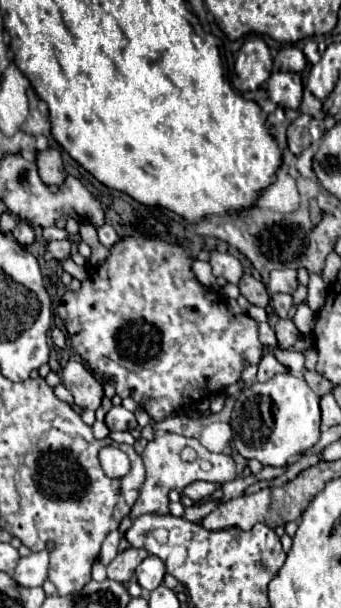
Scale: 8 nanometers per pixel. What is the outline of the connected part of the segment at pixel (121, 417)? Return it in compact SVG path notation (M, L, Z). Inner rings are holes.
M113 406L107 416L105 416L105 424L109 430L127 430L133 432L137 428L137 420L135 414L125 410L123 406Z

